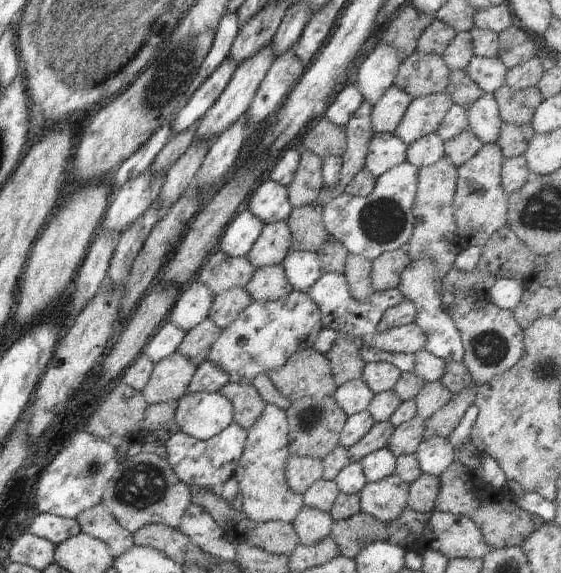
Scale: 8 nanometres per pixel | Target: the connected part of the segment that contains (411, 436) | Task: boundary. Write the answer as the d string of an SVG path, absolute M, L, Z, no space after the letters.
M415 416L411 420L394 427L386 446L396 457L413 454L419 448L425 434L425 422Z

